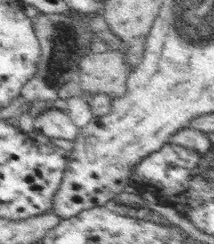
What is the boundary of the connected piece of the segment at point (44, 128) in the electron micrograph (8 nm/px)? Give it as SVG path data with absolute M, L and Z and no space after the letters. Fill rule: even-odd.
M52 107L49 110L41 112L34 118L35 128L42 135L48 138L59 138L63 141L75 140L79 132L67 113Z

